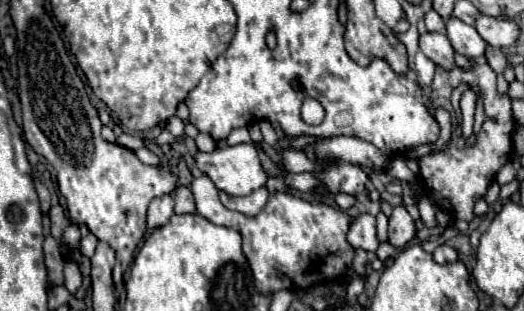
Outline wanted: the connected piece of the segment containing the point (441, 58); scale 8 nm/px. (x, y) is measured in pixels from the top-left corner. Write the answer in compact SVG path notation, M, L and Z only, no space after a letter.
M425 33L419 39L421 51L439 67L445 71L455 67L455 51L453 45L449 45L449 37L443 33Z

